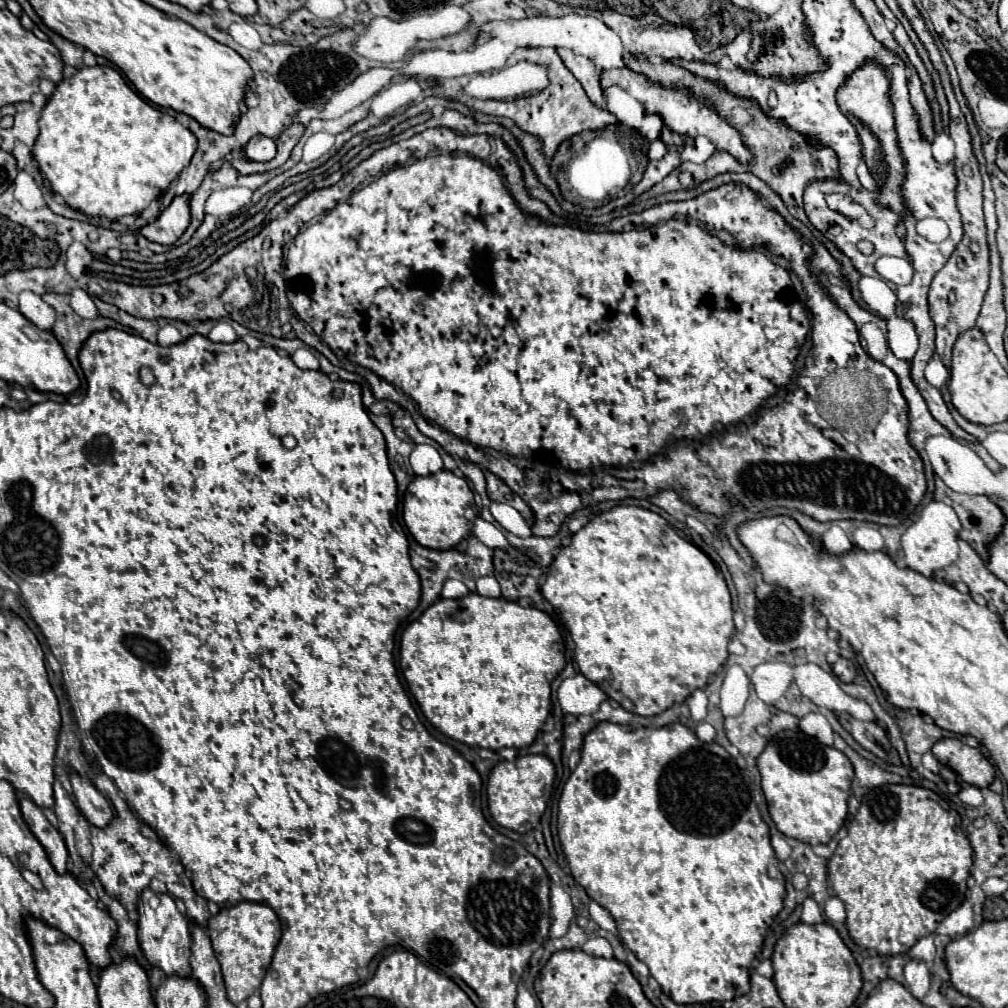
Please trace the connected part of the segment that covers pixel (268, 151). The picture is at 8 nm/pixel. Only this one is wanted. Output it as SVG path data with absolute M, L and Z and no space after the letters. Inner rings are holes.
M253 136L249 144L243 148L245 158L253 162L269 162L277 154L277 146L273 138L267 136Z

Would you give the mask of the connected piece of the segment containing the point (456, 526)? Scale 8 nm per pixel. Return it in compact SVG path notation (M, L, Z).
M441 470L431 476L417 476L403 498L403 522L411 536L425 548L449 550L471 534L475 512L473 492L465 478L455 476L449 470Z

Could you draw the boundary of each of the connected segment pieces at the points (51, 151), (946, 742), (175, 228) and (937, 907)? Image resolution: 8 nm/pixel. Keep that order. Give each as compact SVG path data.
M91 66L81 68L75 76L63 78L57 84L39 118L39 136L33 146L33 158L53 192L63 196L67 206L87 216L117 220L127 214L139 214L159 198L189 164L195 150L197 138L173 116L141 98L117 70L111 66Z
M943 738L933 746L931 752L941 764L955 770L959 778L971 786L987 788L995 778L995 768L983 756L983 752L963 744L959 738Z
M191 196L173 198L173 202L161 212L161 216L155 222L141 228L141 234L151 242L159 242L167 246L175 244L175 240L181 238L181 234L191 224L189 200Z
M887 784L861 800L861 808L849 824L849 836L837 844L827 864L827 874L835 896L845 904L845 924L853 942L881 956L895 956L909 952L919 938L933 934L939 922L965 900L971 866L973 848L961 830L959 814L945 800L927 788Z

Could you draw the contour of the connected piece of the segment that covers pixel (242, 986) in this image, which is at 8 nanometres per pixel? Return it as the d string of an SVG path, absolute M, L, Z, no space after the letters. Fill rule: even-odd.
M239 902L231 908L221 908L217 916L209 920L209 938L213 942L215 956L221 964L221 974L227 990L227 998L233 1004L255 994L271 964L275 948L281 938L281 926L275 912L259 902Z

